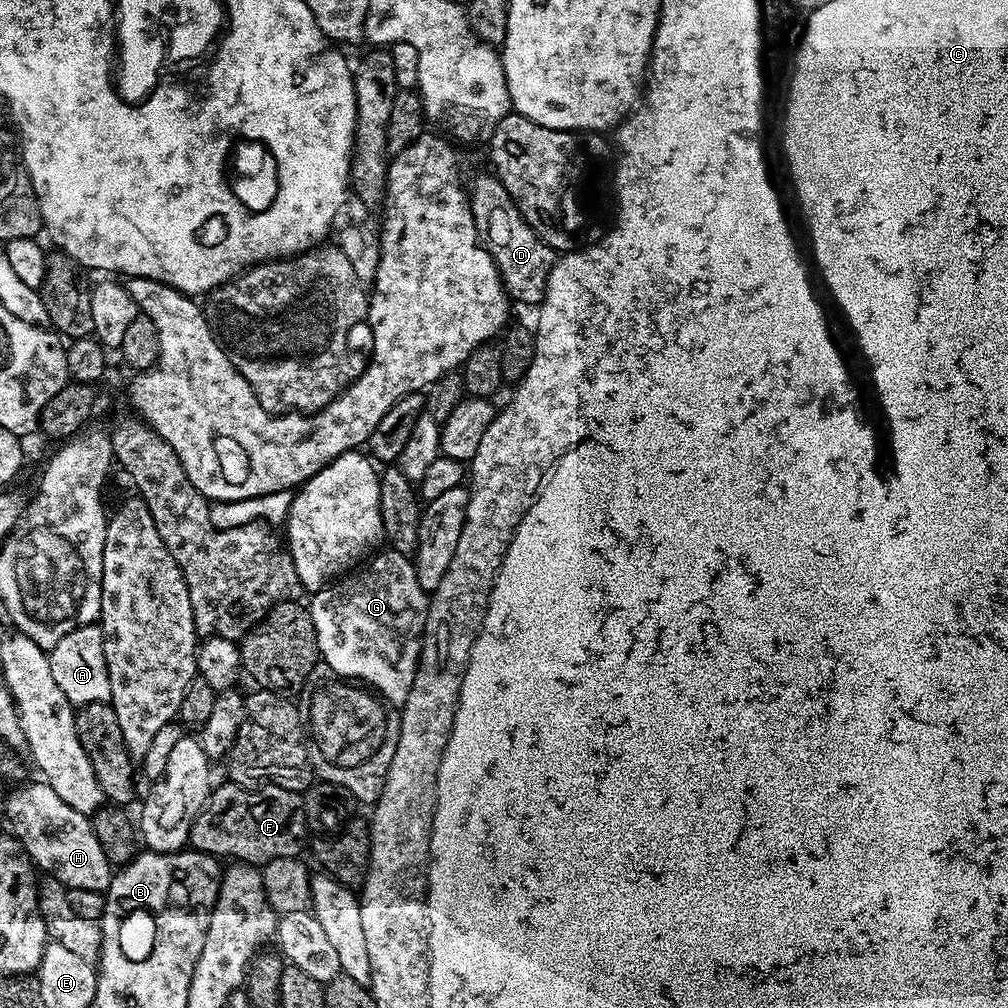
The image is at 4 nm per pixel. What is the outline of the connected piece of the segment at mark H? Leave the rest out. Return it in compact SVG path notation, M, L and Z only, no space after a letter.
M37 780L14 791L6 802L6 816L12 826L11 833L23 845L37 869L42 868L67 889L103 893L108 890L114 868L102 852L91 819L63 802L48 784Z

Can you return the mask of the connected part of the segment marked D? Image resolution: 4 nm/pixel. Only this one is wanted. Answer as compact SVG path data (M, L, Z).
M494 174L488 176L476 176L472 180L472 188L467 189L468 203L472 205L472 217L476 232L480 236L480 242L485 250L490 253L496 268L500 271L500 280L504 284L504 290L513 301L521 300L524 304L539 305L544 295L544 283L548 280L548 272L554 263L554 250L541 238L534 229L524 220L524 215L518 210L518 206L510 198L506 186Z

